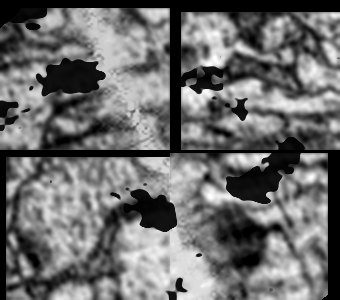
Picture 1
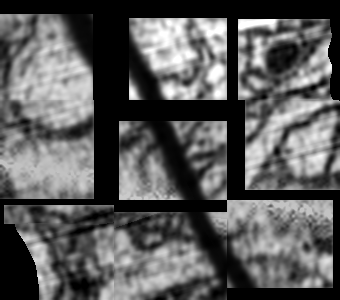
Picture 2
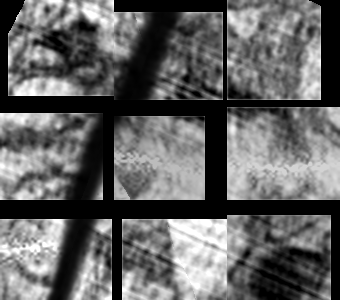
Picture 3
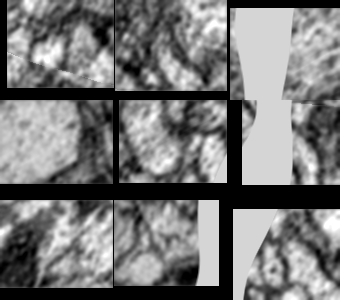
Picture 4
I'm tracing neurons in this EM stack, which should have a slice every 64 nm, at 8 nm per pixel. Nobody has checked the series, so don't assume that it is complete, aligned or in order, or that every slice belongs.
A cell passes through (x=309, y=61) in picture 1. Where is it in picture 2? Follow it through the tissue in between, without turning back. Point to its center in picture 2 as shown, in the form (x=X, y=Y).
(x=307, y=152)

